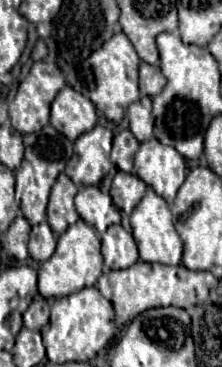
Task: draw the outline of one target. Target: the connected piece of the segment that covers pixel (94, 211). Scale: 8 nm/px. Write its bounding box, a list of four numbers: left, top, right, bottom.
[74,186,120,234]

